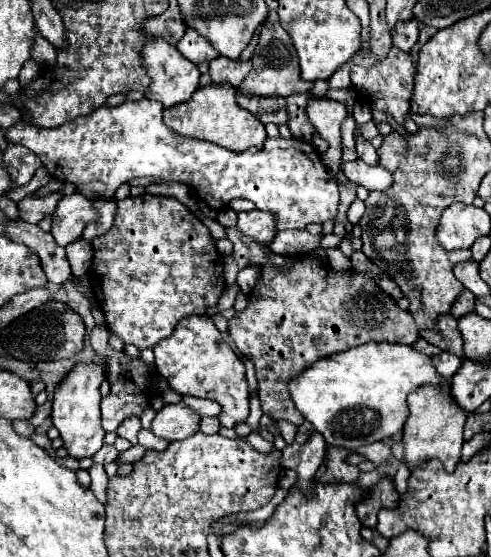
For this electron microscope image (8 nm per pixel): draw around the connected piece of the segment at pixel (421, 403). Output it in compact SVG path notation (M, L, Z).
M440 379L440 387L432 387L432 385L418 387L408 395L408 405L410 405L410 417L404 423L404 437L402 437L406 465L414 469L422 465L426 459L436 457L444 463L444 469L452 473L456 463L460 461L460 449L464 443L462 429L468 415L464 415L464 411L456 407L452 395L448 395L448 381Z

